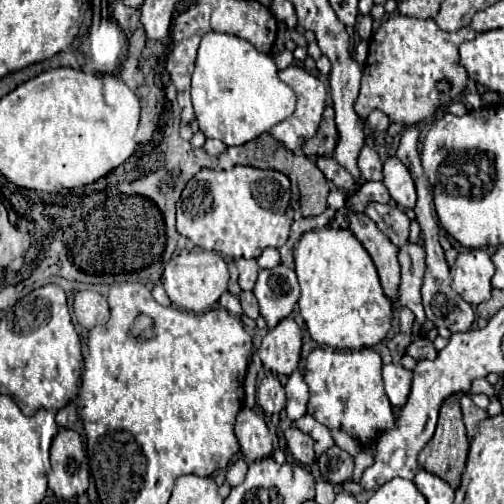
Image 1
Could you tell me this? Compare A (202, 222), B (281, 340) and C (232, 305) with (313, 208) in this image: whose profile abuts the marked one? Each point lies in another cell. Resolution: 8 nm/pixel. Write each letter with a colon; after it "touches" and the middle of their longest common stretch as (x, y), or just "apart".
A: touches (253, 166)
B: apart
C: apart

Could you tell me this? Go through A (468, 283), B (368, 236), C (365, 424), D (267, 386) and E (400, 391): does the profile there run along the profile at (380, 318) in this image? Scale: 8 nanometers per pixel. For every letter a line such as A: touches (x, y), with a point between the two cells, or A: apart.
A: apart
B: touches (374, 265)
C: touches (346, 349)
D: apart
E: apart

